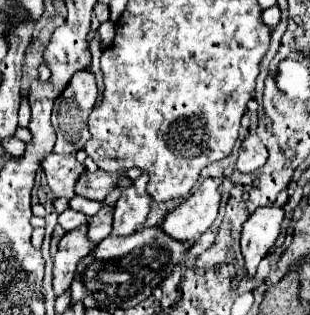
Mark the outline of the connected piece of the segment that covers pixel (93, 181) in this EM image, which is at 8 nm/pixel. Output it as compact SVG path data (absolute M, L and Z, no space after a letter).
M98 169L96 173L84 171L82 177L76 183L76 195L92 199L92 201L104 201L104 197L118 187L120 177L124 177L124 171L116 171L116 173L106 173L102 169Z

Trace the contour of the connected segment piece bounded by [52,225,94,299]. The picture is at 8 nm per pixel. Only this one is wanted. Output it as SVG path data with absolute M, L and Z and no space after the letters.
M86 225L82 229L68 231L62 241L58 243L58 251L54 255L54 299L58 299L64 291L70 289L70 283L74 279L76 265L82 261L94 249L94 243L88 241L86 237Z

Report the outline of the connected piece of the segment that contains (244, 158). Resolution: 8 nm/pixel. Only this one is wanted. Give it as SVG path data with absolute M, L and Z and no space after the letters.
M250 133L244 141L242 141L242 147L240 147L240 155L238 155L238 171L248 175L248 173L254 173L258 171L268 159L268 151L264 147L264 143L258 139L256 133Z

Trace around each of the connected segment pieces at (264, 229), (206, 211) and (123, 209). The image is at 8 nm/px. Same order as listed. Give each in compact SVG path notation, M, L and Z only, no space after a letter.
M268 203L258 207L242 227L242 255L248 267L248 273L254 275L258 263L268 255L270 247L282 233L284 221L284 203Z
M212 177L190 195L180 207L170 211L162 221L162 229L176 241L194 243L216 219L220 207L220 191Z
M142 173L132 187L122 189L122 195L114 207L114 227L112 235L128 237L146 223L150 211L150 195L146 193L146 175Z

